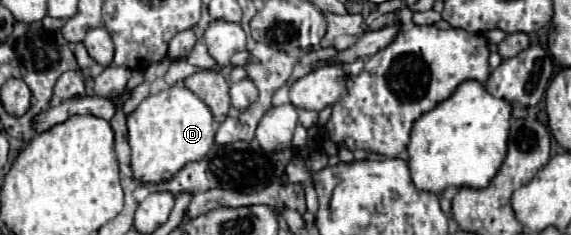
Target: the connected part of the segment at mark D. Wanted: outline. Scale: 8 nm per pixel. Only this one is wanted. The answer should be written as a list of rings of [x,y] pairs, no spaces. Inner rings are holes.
[[[164,81],[164,91],[146,97],[138,109],[126,117],[126,123],[132,149],[132,171],[140,183],[168,181],[186,163],[204,159],[216,137],[216,121],[210,107],[186,89],[183,81],[173,86]]]

